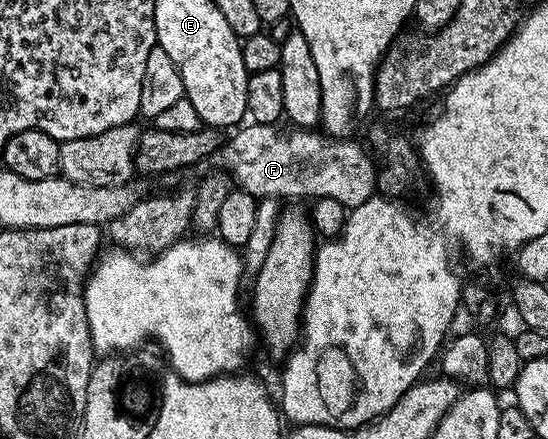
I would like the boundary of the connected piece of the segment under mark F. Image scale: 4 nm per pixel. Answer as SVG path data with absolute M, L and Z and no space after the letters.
M246 124L238 128L233 138L226 140L219 150L220 168L231 178L238 189L245 189L255 198L326 197L343 203L346 210L355 208L359 203L367 203L378 192L378 166L364 144L356 145L353 139L334 139L319 131L294 128L293 133L280 133L277 125Z

